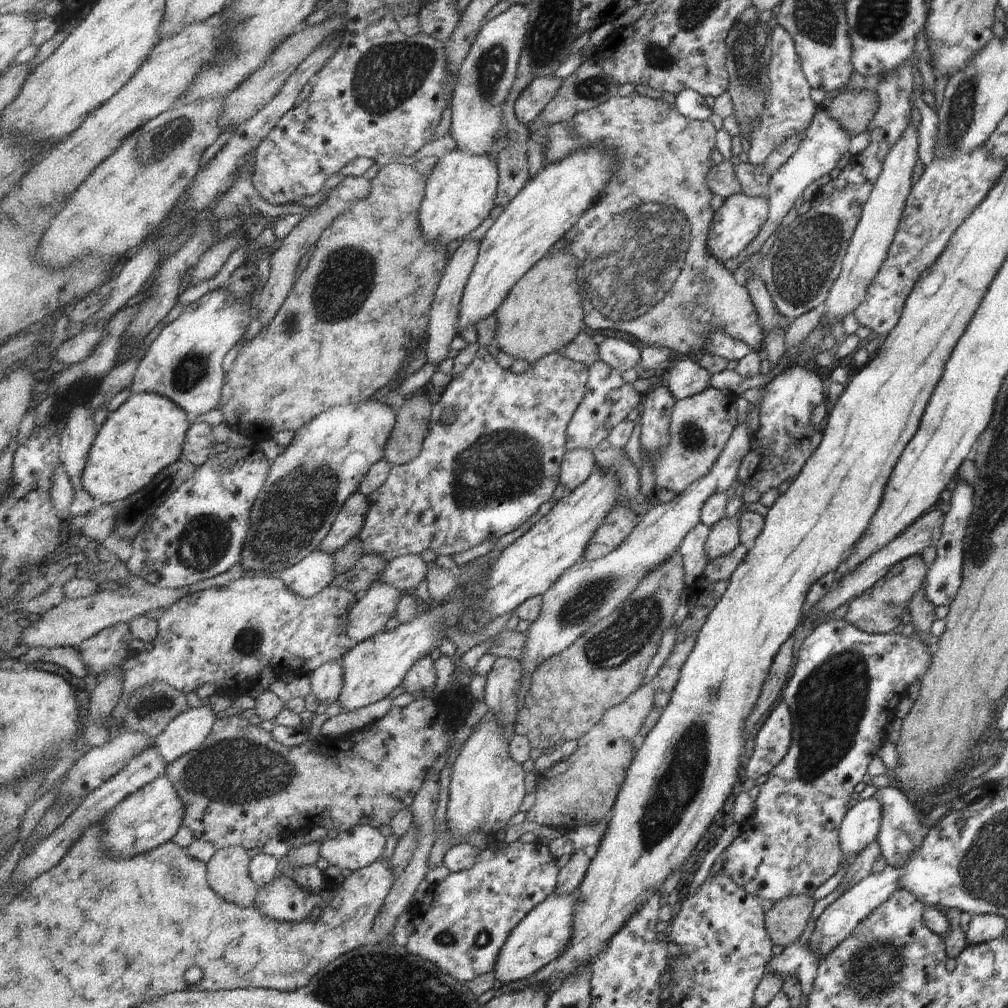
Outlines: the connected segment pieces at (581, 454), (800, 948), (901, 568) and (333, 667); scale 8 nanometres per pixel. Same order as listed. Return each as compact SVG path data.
M587 449L566 451L566 458L562 462L561 483L567 492L579 488L597 468L594 452Z
M795 941L786 947L780 954L771 959L771 972L777 972L782 978L793 976L799 982L801 994L807 996L811 990L816 975L818 958L809 952L807 943Z
M920 555L907 557L892 566L872 587L864 590L854 600L843 619L860 631L880 635L899 631L905 627L907 606L910 598L922 588L926 580L928 565Z
M342 660L339 663L323 665L311 674L311 678L312 694L320 704L338 702L344 685Z

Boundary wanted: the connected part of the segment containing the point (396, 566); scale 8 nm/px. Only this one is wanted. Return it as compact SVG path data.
M403 555L388 562L382 578L377 583L387 583L404 593L414 593L426 579L428 563L420 555Z

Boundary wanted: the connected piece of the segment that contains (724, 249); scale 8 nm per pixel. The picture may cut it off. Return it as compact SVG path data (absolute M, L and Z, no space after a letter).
M743 192L729 197L715 212L708 240L710 253L723 264L727 260L737 259L743 249L758 235L768 216L769 202L765 197L748 197Z

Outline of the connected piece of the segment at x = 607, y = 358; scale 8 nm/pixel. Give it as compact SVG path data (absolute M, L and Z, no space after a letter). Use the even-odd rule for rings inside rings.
M605 338L600 344L600 355L603 361L620 373L629 368L637 369L642 362L642 350L639 346L617 338Z

